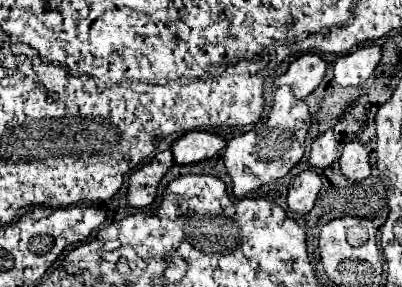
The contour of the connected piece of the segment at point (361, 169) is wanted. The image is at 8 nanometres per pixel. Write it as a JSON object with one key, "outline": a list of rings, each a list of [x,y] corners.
{"outline":[[[348,142],[340,156],[340,170],[350,180],[364,180],[370,176],[370,158],[362,144]]]}

